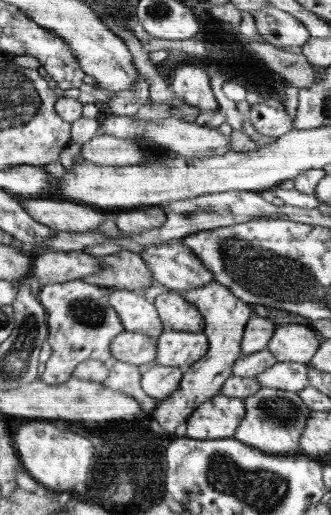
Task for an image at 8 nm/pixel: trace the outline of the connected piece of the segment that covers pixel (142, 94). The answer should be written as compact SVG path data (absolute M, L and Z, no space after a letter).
M140 75L131 86L130 90L116 92L108 103L110 105L110 113L101 111L101 115L134 116L143 105L148 106L149 84L146 82L146 77Z

